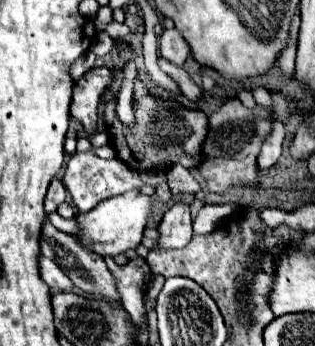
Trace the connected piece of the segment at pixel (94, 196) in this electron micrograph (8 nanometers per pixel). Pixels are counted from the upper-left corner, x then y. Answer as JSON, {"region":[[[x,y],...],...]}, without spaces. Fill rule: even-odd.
{"region":[[[85,151],[85,153],[75,153],[69,163],[67,163],[67,169],[65,169],[65,177],[63,177],[63,185],[67,187],[67,191],[71,193],[73,197],[73,203],[77,207],[79,213],[87,213],[91,211],[97,203],[109,199],[109,197],[115,197],[115,195],[121,195],[129,189],[141,189],[145,191],[147,195],[155,195],[155,189],[145,185],[141,179],[139,179],[139,173],[133,171],[129,167],[125,167],[125,163],[121,159],[101,159],[97,157],[93,151]]]}

